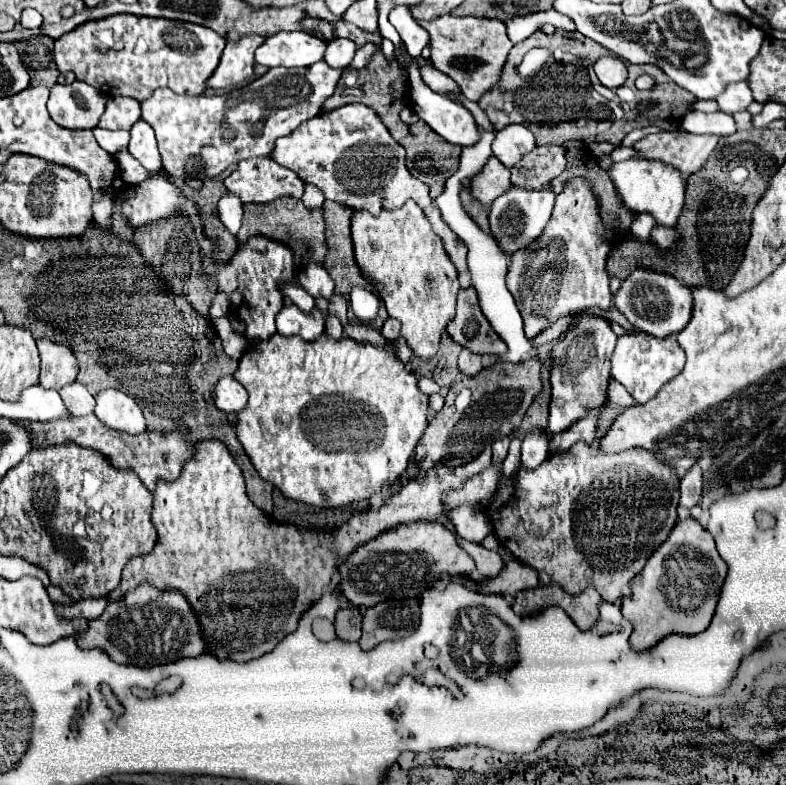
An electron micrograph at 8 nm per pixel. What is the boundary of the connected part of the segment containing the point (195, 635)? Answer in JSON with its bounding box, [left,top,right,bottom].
[77,584,205,668]

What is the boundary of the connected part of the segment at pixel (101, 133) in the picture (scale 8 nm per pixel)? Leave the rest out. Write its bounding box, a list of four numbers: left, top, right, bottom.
[97,128,129,154]

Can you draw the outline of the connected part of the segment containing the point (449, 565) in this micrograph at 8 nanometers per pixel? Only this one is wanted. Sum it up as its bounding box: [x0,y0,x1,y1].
[339,522,475,606]

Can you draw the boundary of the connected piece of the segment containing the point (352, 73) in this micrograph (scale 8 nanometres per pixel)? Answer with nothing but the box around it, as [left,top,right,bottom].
[325,52,411,142]

